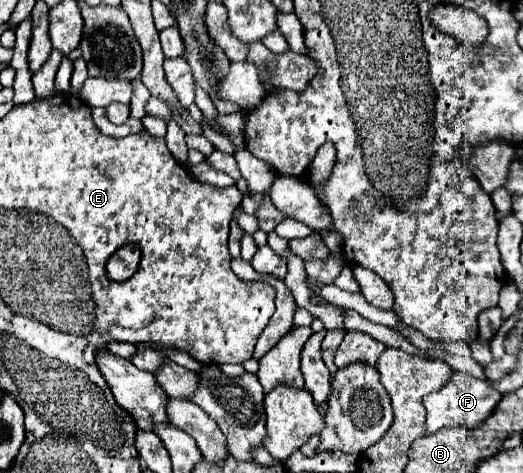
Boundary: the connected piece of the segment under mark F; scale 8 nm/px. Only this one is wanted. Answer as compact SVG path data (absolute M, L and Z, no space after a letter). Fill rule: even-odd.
M453 372L449 382L423 398L423 406L427 410L425 430L427 434L437 432L443 426L479 426L485 418L489 418L501 400L501 394L493 390L485 380L477 380L465 372Z

